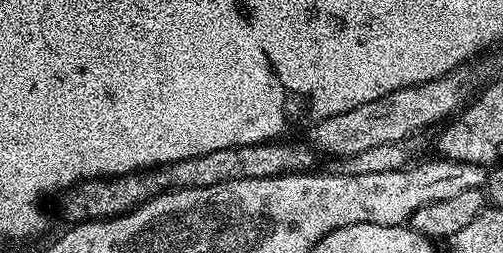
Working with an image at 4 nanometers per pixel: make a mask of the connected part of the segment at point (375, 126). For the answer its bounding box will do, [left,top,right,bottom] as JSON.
[306,67,475,159]

